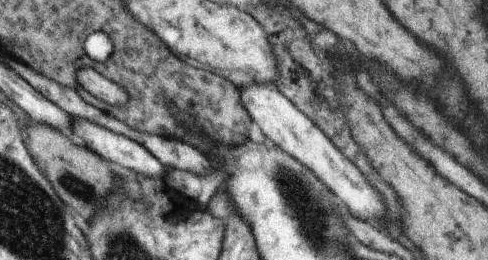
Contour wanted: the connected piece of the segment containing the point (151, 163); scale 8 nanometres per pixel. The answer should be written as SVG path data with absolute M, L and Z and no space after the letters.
M73 117L70 134L79 143L97 151L97 155L117 165L123 165L147 177L166 179L167 168L147 147L126 135L111 131L107 126L103 127L87 118Z

